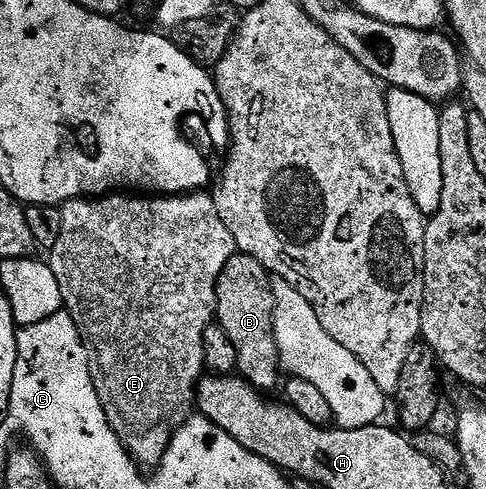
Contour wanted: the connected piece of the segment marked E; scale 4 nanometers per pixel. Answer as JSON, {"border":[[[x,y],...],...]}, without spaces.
{"border":[[[206,191],[181,195],[103,195],[93,199],[67,201],[61,206],[61,211],[60,240],[56,242],[56,247],[48,251],[48,263],[52,267],[52,275],[56,275],[56,283],[60,283],[65,312],[76,323],[82,336],[82,346],[90,356],[90,374],[100,399],[100,407],[112,431],[116,431],[120,443],[139,466],[156,467],[164,459],[175,431],[195,412],[196,390],[206,369],[204,331],[208,325],[215,324],[220,271],[224,271],[224,263],[228,263],[228,259],[232,259],[238,252],[238,245],[232,239],[232,231],[224,227],[213,196]]]}

